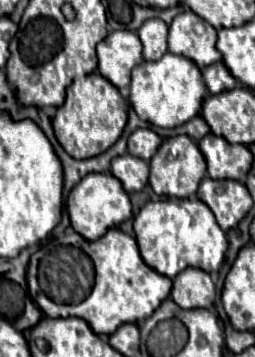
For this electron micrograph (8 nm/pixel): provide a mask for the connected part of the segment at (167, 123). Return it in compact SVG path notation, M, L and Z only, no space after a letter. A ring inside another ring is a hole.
M167 51L159 61L143 61L131 71L129 101L139 119L155 127L177 127L199 115L203 101L209 97L199 67L183 57Z

